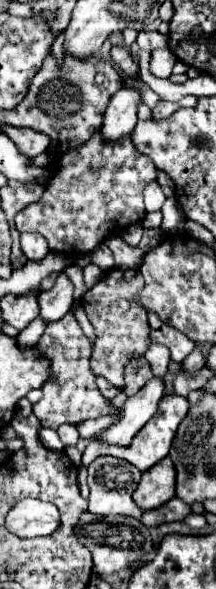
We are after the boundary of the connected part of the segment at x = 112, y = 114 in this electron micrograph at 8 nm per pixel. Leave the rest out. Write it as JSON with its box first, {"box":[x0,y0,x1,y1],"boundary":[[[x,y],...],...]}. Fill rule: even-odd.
{"box":[100,87,140,143],"boundary":[[[122,87],[108,103],[104,123],[100,127],[104,143],[116,141],[122,135],[130,135],[138,117],[136,117],[136,107],[140,103],[140,93],[136,89],[126,89]]]}

